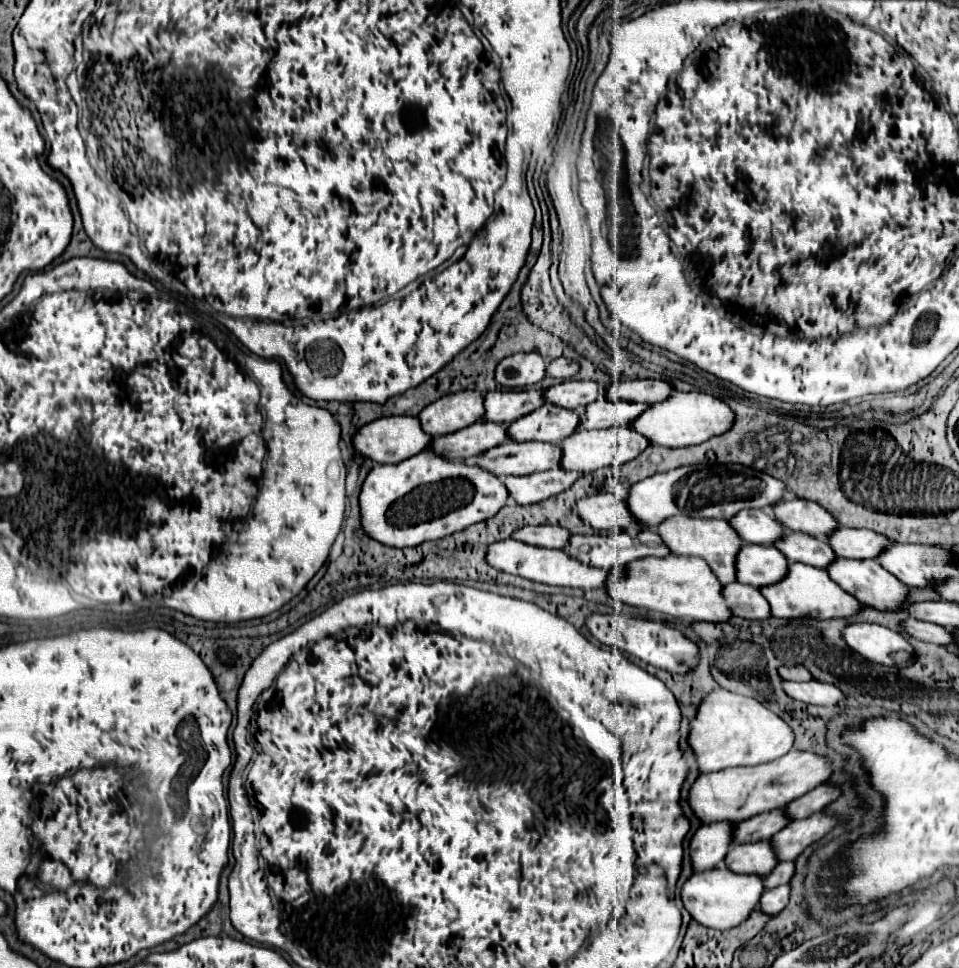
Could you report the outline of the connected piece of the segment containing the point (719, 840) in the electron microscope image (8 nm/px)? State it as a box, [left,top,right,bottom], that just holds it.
[690,821,732,871]

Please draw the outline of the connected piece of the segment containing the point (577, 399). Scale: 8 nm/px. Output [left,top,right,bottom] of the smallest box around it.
[544,381,600,409]

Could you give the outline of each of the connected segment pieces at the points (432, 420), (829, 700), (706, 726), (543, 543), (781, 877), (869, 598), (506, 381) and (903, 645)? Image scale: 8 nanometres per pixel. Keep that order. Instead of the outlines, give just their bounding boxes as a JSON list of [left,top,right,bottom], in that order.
[[418,391,484,437],[782,681,846,707],[688,687,794,773],[510,525,570,549],[764,861,794,889],[826,557,906,609],[496,353,546,387],[842,623,914,667]]

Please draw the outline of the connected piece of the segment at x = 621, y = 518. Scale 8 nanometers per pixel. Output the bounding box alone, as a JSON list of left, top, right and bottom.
[574,493,642,531]

